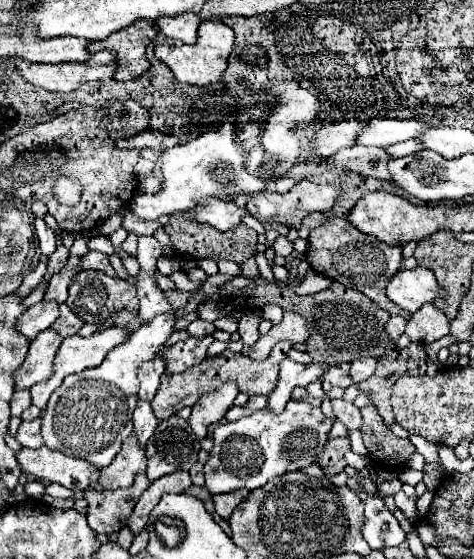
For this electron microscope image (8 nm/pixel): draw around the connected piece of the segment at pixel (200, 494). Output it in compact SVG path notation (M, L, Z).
M191 485L185 493L189 493L189 495L193 495L193 497L197 497L197 499L201 499L203 501L203 505L205 505L205 509L209 511L209 513L213 513L213 501L211 501L211 493L205 489L205 487L197 487L197 485Z

